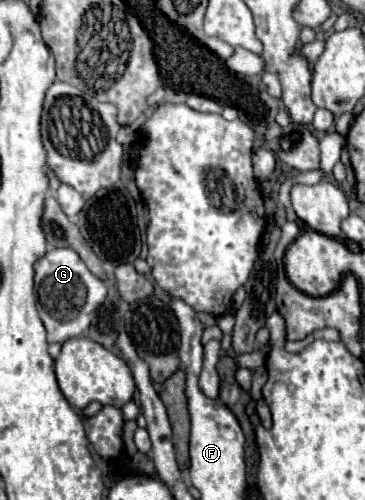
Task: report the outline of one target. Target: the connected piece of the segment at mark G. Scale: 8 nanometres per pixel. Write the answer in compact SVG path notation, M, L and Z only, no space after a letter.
M50 248L40 260L36 260L34 272L38 314L46 326L48 342L66 342L70 338L84 336L92 318L96 316L96 308L106 298L106 284L94 276L80 256L70 248Z

